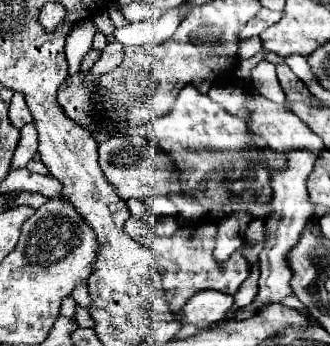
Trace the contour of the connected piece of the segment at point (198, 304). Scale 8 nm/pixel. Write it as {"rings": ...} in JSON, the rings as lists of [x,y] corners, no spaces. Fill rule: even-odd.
{"rings":[[[202,290],[186,302],[186,306],[184,306],[186,320],[184,322],[196,324],[198,328],[204,330],[214,322],[224,320],[226,314],[232,310],[232,306],[234,306],[232,294],[218,292],[218,290]]]}

